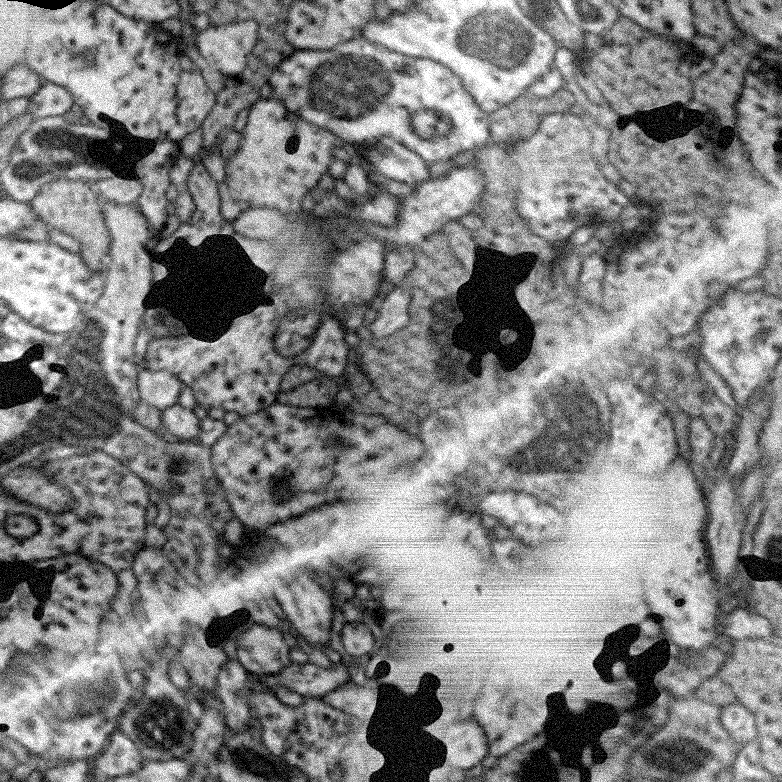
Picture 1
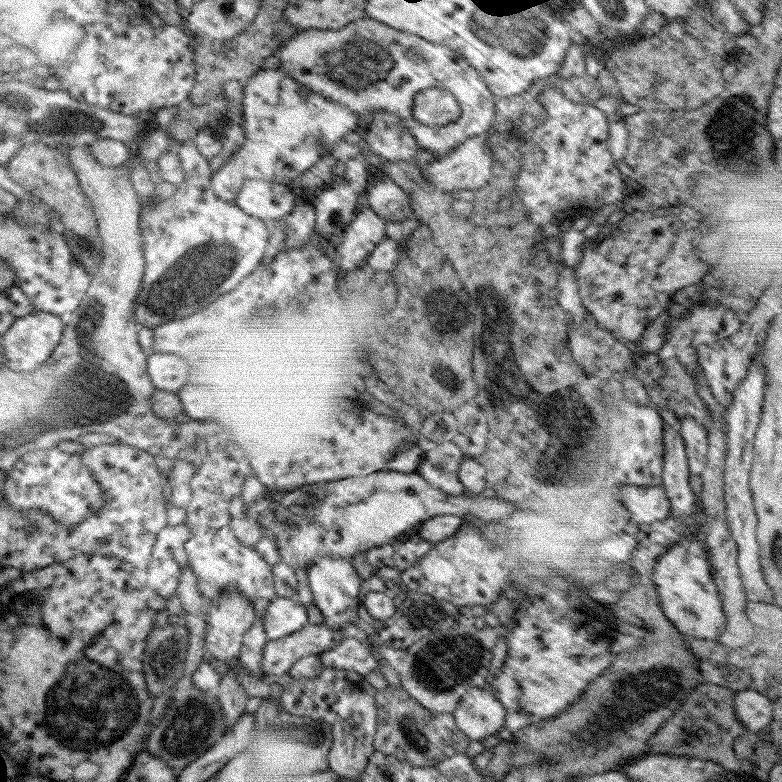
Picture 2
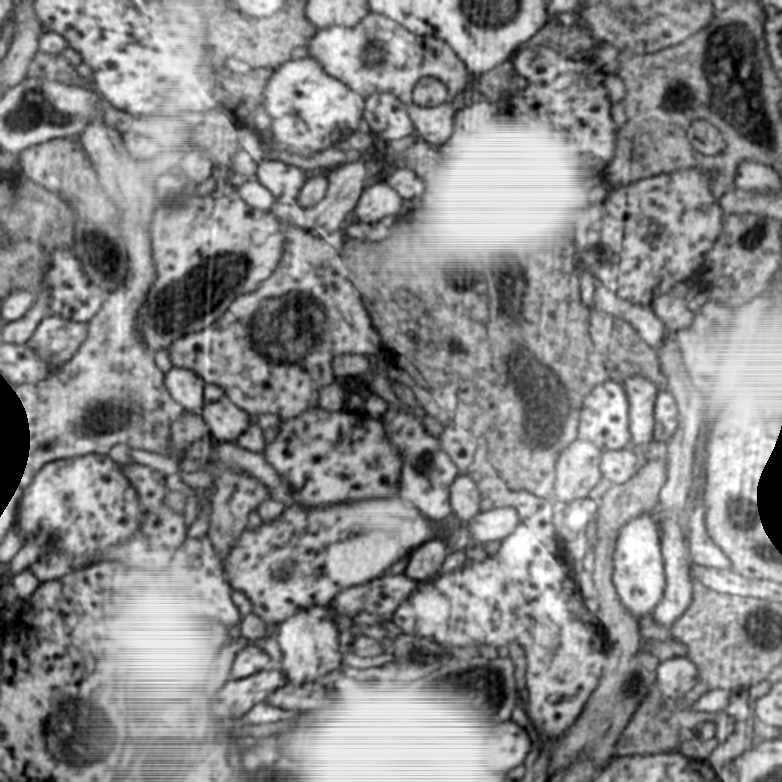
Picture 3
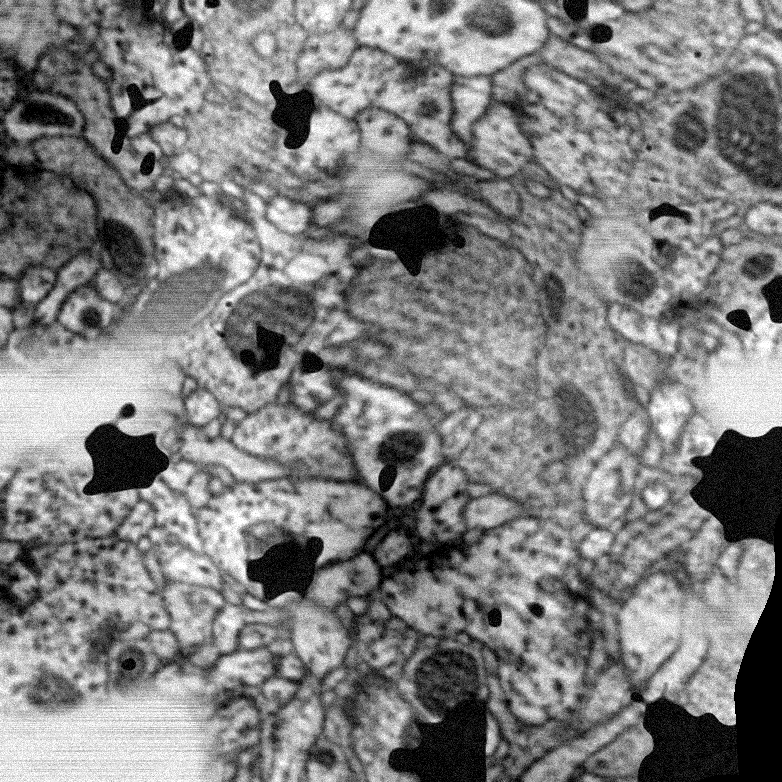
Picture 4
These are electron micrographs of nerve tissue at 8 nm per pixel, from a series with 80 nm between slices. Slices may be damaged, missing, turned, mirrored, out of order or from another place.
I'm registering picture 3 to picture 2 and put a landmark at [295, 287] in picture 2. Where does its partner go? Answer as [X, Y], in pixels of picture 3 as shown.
[318, 292]

